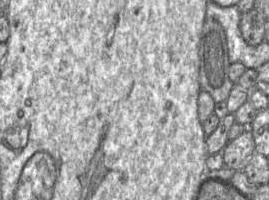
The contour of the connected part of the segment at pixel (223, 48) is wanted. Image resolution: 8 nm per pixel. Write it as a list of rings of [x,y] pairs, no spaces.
[[[205,18],[199,45],[201,90],[207,91],[215,103],[227,102],[234,87],[229,78],[231,63],[222,25],[213,18]]]

